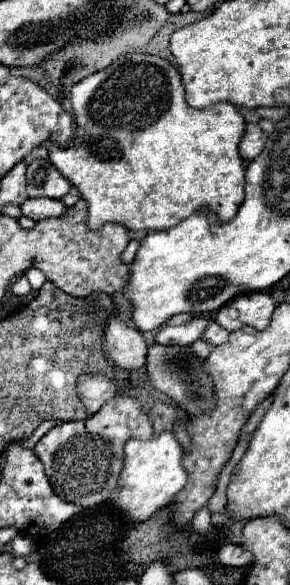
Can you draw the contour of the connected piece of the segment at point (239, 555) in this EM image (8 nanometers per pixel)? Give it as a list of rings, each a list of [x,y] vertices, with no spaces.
[[[223,543],[217,551],[217,559],[229,567],[249,567],[253,563],[253,555],[243,545],[235,543]]]

